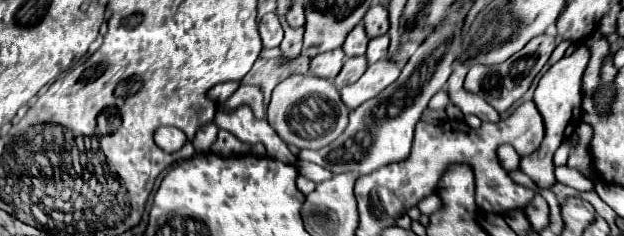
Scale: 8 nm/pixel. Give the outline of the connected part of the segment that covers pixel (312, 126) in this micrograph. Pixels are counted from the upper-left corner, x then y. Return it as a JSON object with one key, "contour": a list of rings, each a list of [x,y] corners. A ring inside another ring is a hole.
{"contour":[[[291,75],[273,89],[267,121],[287,145],[297,149],[321,149],[345,131],[349,123],[349,109],[331,81],[315,75]]]}

